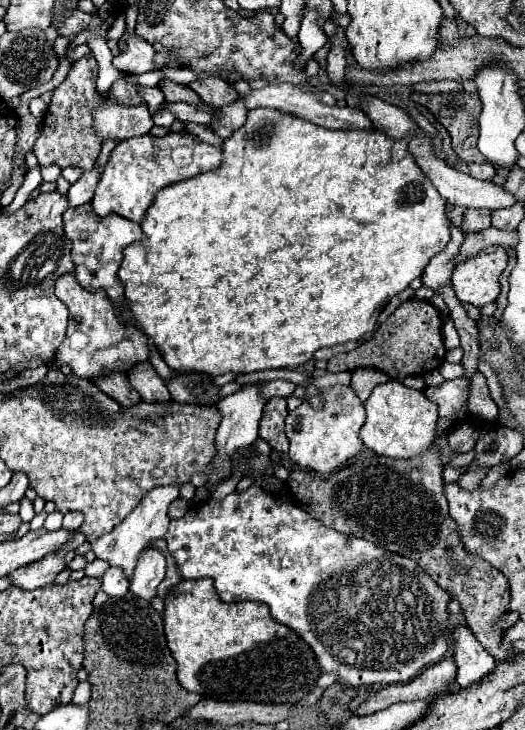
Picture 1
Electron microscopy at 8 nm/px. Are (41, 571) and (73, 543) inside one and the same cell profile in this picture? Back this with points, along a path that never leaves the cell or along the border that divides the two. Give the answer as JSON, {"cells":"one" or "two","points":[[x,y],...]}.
{"cells":"one","points":[[60,557]]}

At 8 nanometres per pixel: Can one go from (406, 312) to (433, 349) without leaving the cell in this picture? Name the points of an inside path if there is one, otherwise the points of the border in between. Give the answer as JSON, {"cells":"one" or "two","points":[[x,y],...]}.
{"cells":"one","points":[[428,347]]}

